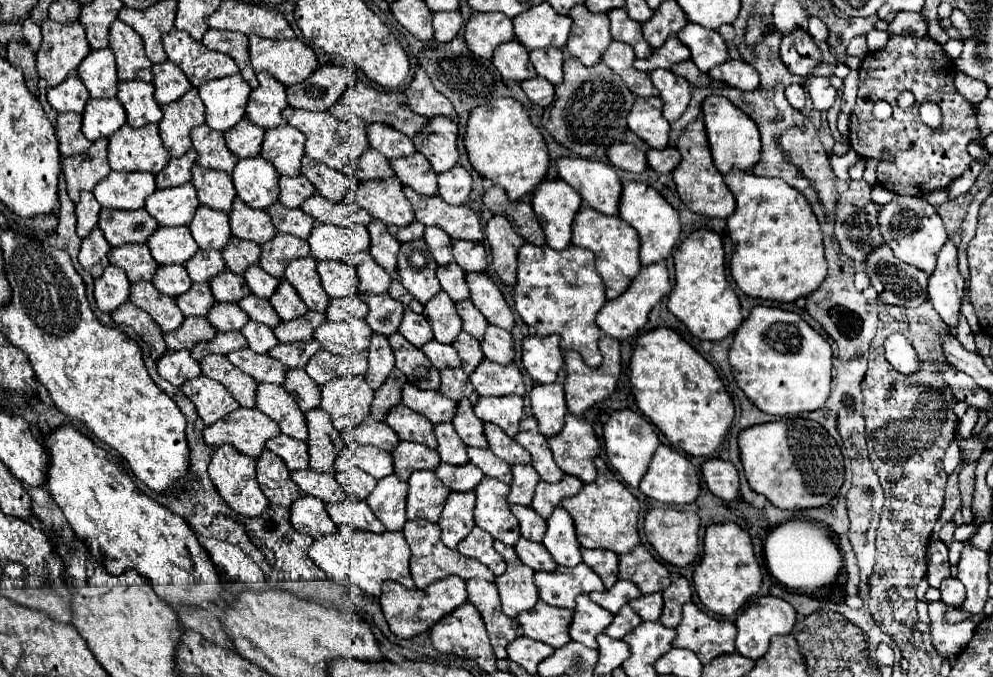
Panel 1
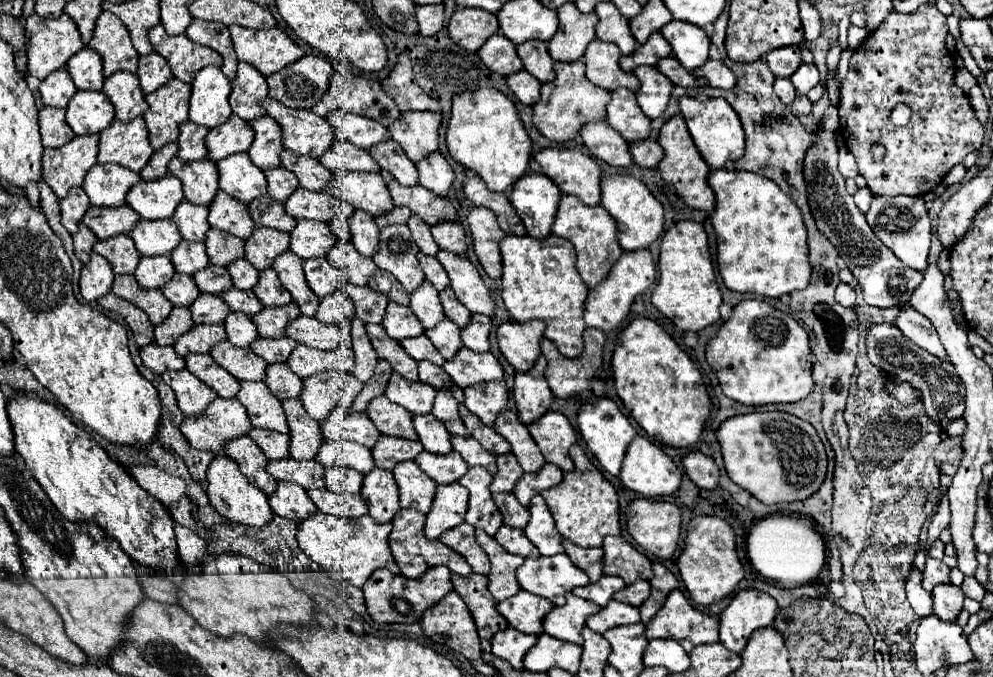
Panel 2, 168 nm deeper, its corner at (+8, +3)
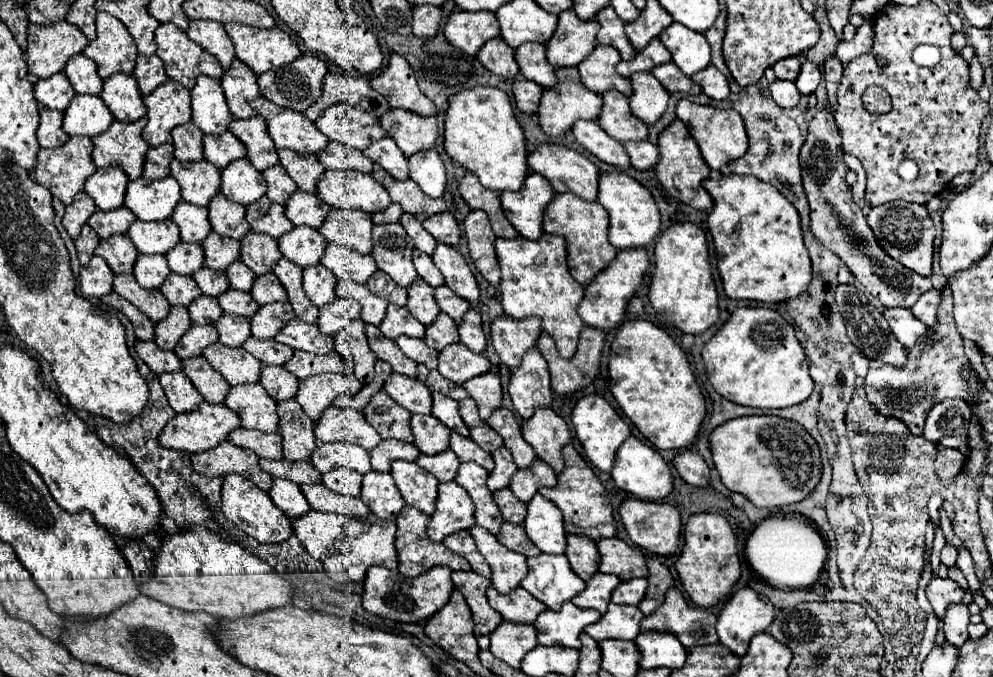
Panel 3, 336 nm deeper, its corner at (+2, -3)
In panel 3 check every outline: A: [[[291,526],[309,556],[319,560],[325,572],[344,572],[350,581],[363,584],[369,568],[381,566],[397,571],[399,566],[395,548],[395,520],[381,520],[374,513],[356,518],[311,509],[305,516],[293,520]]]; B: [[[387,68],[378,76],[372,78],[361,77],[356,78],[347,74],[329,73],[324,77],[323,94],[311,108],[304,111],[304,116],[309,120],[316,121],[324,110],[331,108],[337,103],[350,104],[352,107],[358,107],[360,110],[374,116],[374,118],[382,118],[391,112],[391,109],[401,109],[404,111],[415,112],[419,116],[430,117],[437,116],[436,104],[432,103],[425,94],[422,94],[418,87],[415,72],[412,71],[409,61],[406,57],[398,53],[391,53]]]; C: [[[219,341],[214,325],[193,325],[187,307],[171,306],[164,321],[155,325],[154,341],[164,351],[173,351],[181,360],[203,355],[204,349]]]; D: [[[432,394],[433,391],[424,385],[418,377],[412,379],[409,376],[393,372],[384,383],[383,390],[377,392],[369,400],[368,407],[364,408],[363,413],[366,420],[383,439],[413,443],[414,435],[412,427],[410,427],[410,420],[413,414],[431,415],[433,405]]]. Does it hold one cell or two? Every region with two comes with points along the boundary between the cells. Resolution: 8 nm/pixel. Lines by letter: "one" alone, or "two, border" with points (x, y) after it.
A: one
B: two, border (370, 78), (368, 81), (370, 86), (387, 100), (391, 108)
C: two, border (192, 324), (178, 340), (173, 351)
D: two, border (383, 390), (398, 403), (412, 414)

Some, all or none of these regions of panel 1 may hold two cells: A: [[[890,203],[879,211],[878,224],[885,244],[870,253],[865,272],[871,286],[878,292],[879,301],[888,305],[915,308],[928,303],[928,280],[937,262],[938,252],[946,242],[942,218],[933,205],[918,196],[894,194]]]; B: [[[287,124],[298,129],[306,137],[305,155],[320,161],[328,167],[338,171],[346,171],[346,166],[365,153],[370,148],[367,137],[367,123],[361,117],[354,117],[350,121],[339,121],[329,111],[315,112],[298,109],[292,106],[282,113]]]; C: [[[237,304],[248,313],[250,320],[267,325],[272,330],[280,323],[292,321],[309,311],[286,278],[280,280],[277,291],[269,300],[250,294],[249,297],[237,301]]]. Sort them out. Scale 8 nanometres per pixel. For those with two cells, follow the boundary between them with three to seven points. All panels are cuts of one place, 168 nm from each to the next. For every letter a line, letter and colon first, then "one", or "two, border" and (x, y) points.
A: two, border (885, 243), (900, 260), (916, 266), (928, 274)
B: one
C: two, border (269, 299), (269, 304), (274, 312), (283, 321)

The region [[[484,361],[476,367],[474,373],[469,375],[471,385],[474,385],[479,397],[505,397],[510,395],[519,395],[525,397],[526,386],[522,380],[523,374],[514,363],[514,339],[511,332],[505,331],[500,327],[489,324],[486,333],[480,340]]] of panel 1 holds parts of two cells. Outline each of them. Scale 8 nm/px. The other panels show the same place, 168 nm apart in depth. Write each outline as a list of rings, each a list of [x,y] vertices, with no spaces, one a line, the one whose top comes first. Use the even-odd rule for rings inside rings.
[[[489,324],[486,333],[480,340],[485,359],[497,365],[514,363],[514,339],[511,332]]]
[[[484,359],[469,375],[471,385],[474,385],[479,397],[505,397],[519,395],[525,397],[526,386],[522,380],[523,374],[515,363],[497,365],[489,359]]]

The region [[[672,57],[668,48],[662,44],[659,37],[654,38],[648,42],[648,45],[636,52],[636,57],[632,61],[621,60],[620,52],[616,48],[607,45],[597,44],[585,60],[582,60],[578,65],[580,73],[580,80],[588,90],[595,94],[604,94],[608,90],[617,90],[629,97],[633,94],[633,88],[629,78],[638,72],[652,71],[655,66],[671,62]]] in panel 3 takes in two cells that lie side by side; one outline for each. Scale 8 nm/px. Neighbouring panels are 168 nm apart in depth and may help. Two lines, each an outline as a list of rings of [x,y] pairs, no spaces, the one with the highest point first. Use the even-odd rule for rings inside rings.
[[[656,37],[650,40],[642,50],[638,50],[632,61],[621,60],[616,72],[624,78],[631,78],[633,74],[652,71],[655,66],[671,62],[671,60],[670,51],[662,44],[659,37]]]
[[[597,44],[577,67],[582,84],[595,94],[602,95],[608,90],[617,90],[626,97],[632,96],[631,81],[616,72],[620,61],[620,52],[616,48]]]

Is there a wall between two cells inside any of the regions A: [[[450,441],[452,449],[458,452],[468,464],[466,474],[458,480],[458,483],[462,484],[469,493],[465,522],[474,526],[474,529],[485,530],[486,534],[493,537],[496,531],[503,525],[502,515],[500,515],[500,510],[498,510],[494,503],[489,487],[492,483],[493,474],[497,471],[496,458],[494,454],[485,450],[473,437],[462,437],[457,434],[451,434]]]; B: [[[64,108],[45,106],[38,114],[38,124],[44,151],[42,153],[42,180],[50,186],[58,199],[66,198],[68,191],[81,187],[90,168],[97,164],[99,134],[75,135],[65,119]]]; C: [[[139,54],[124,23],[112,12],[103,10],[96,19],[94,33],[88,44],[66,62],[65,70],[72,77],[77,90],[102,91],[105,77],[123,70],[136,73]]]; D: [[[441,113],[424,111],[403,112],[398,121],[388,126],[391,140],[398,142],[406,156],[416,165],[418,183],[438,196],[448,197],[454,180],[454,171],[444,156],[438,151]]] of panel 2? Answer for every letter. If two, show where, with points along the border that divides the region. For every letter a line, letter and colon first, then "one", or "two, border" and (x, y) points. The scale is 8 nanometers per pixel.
A: two, border (468, 467), (474, 465), (483, 466), (492, 475)
B: two, border (74, 134), (62, 145), (44, 148)
C: two, border (86, 46), (91, 47), (101, 58), (102, 75), (104, 77)
D: two, border (437, 151), (425, 156), (414, 162)

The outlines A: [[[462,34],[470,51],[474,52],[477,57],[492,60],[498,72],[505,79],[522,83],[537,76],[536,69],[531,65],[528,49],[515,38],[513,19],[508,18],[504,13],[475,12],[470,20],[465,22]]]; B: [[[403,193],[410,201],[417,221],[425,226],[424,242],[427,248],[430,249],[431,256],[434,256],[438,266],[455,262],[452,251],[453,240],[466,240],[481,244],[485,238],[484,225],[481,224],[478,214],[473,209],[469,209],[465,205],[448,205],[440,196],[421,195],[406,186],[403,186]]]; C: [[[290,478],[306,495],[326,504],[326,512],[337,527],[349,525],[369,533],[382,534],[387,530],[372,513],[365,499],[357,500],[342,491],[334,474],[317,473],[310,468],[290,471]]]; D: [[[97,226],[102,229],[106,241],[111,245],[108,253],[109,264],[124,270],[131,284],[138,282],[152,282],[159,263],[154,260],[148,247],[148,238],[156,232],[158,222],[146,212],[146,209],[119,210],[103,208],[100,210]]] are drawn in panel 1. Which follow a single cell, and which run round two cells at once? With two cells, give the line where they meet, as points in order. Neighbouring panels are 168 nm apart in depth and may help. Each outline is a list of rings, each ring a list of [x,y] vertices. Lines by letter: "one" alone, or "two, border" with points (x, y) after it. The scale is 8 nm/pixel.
A: two, border (515, 38), (500, 44), (493, 51), (492, 59)
B: two, border (425, 226), (436, 225), (452, 240)
C: two, border (356, 500), (347, 499), (326, 504)
D: two, border (146, 244), (134, 242), (111, 248)

